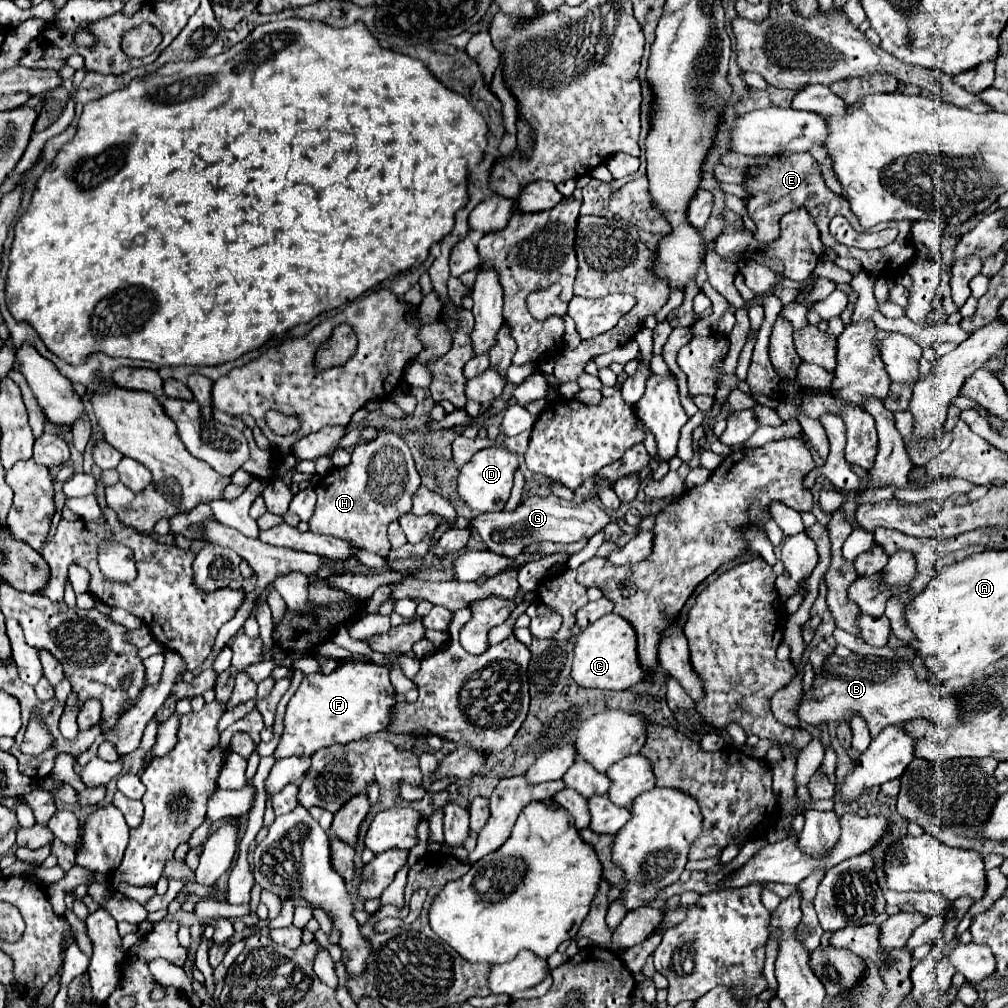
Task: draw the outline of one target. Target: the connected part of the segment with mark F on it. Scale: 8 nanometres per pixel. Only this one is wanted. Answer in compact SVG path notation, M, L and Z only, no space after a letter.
M342 662L342 666L338 666L330 674L310 673L302 680L296 694L290 698L284 718L282 740L274 756L276 760L286 756L312 756L320 748L332 744L348 744L352 740L366 738L388 726L388 710L392 704L394 704L394 688L390 684L390 670L374 662Z

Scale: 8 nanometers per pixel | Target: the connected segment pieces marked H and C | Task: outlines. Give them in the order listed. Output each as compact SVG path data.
M382 432L376 440L358 444L348 466L332 468L318 480L318 502L310 518L310 530L352 542L354 546L386 558L390 552L390 542L386 538L388 524L412 510L412 498L418 488L420 474L408 444L396 432Z
M606 614L604 618L596 620L592 626L588 626L578 638L576 638L576 648L574 648L574 664L572 664L572 678L584 686L584 688L602 688L602 690L626 690L632 688L634 684L644 680L646 668L640 664L638 654L638 640L636 640L636 630L628 620L624 620L618 614Z

